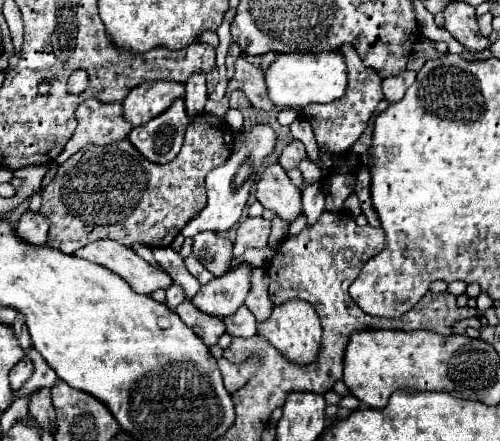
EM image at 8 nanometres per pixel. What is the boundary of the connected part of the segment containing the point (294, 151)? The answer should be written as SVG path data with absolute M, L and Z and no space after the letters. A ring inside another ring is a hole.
M294 139L290 145L286 145L286 147L284 147L284 151L280 153L278 163L288 171L288 169L298 167L298 163L300 163L300 159L302 159L302 157L306 157L306 149L304 149L302 141Z

